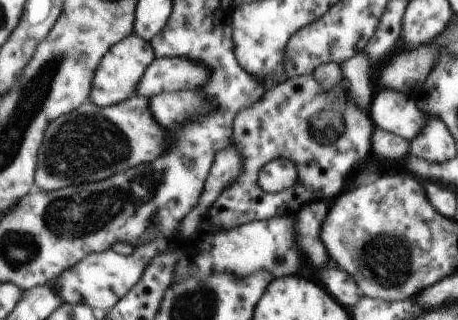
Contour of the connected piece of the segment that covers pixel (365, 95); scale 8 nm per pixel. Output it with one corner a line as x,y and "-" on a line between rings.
358,52
341,63
343,75
349,81
349,94
346,100
350,101
353,106
357,106
362,112
367,112
370,108
374,92
370,88
370,64
372,60
367,52

